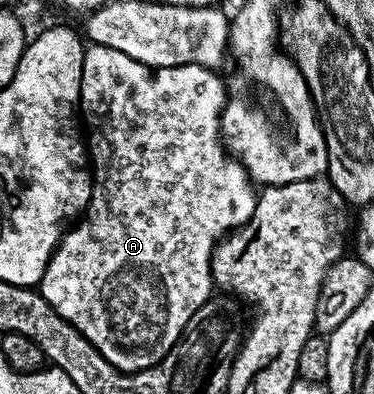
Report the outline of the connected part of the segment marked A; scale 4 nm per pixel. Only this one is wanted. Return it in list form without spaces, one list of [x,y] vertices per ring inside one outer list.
[[[91,44],[83,51],[79,110],[82,125],[86,129],[87,126],[91,129],[91,138],[89,134],[89,165],[93,171],[91,199],[82,217],[59,239],[59,246],[53,252],[37,289],[43,299],[62,318],[73,324],[73,328],[77,328],[77,332],[81,332],[81,336],[85,336],[85,340],[89,340],[89,344],[93,344],[93,348],[97,348],[97,352],[101,352],[101,356],[105,356],[105,360],[113,364],[113,368],[125,374],[136,374],[139,370],[157,366],[170,350],[179,345],[183,329],[189,324],[193,312],[197,312],[197,308],[204,306],[212,297],[211,253],[231,231],[243,226],[255,211],[256,187],[251,177],[247,175],[246,168],[237,159],[228,155],[219,132],[219,117],[223,115],[223,105],[227,103],[227,87],[224,79],[222,77],[219,79],[219,76],[216,71],[197,64],[173,68],[146,66],[133,60],[133,56],[125,56],[125,52],[117,52],[117,48]]]

